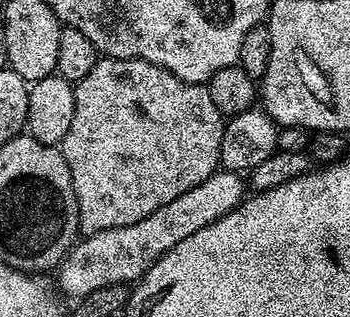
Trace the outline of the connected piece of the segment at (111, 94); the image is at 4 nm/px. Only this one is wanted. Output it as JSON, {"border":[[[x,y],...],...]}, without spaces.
{"border":[[[101,56],[96,60],[91,71],[86,74],[86,79],[75,82],[74,119],[70,123],[70,131],[66,131],[64,140],[58,146],[70,167],[70,179],[74,183],[74,195],[80,212],[80,233],[87,235],[103,229],[126,227],[130,223],[138,223],[138,219],[146,219],[146,215],[154,215],[158,207],[166,207],[166,203],[178,199],[178,195],[186,195],[190,187],[198,187],[198,183],[210,179],[213,173],[221,168],[220,152],[225,124],[224,114],[218,111],[218,107],[214,107],[214,99],[210,99],[207,84],[183,81],[154,63],[146,63],[138,59]]]}

